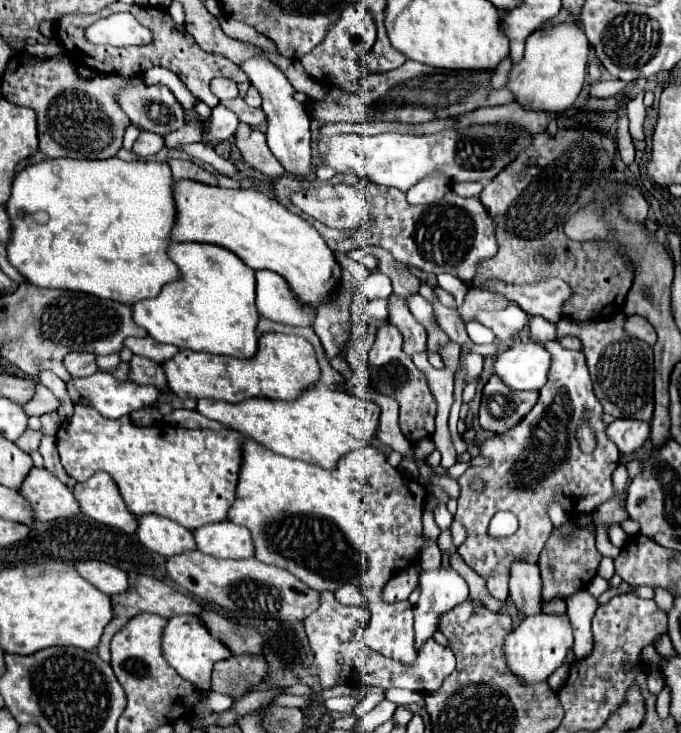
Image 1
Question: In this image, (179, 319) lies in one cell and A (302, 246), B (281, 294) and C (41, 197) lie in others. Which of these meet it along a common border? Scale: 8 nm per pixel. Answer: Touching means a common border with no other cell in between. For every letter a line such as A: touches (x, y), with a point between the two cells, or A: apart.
A: touches (219, 246)
B: touches (255, 296)
C: touches (166, 282)

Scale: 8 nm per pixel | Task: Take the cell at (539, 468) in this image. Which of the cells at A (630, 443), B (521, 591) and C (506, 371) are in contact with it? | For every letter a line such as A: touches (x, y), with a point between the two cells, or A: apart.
A: touches (611, 440)
B: touches (510, 570)
C: touches (549, 367)

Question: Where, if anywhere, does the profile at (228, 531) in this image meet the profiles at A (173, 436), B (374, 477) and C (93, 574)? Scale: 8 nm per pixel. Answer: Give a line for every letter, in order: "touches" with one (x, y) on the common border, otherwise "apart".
A: touches (210, 522)
B: touches (247, 530)
C: apart

